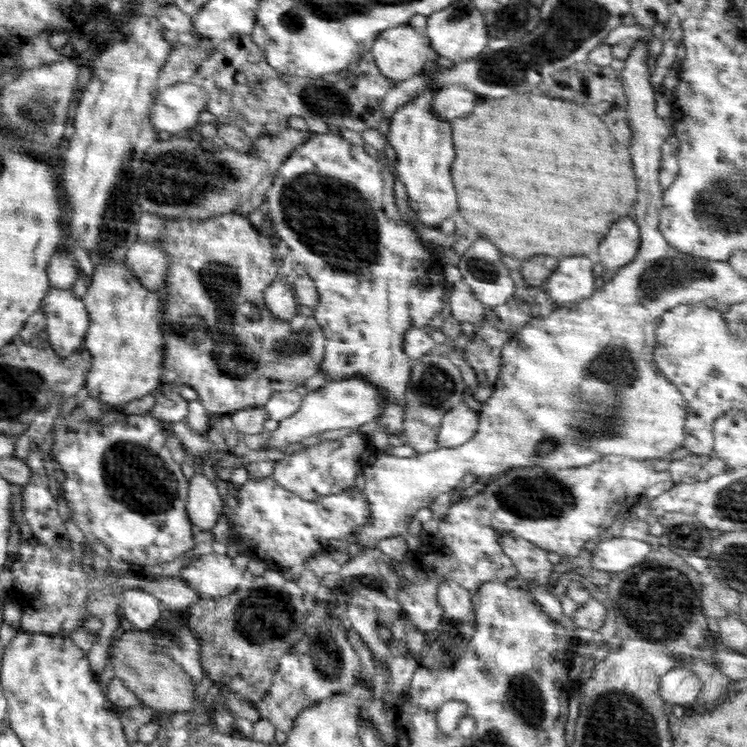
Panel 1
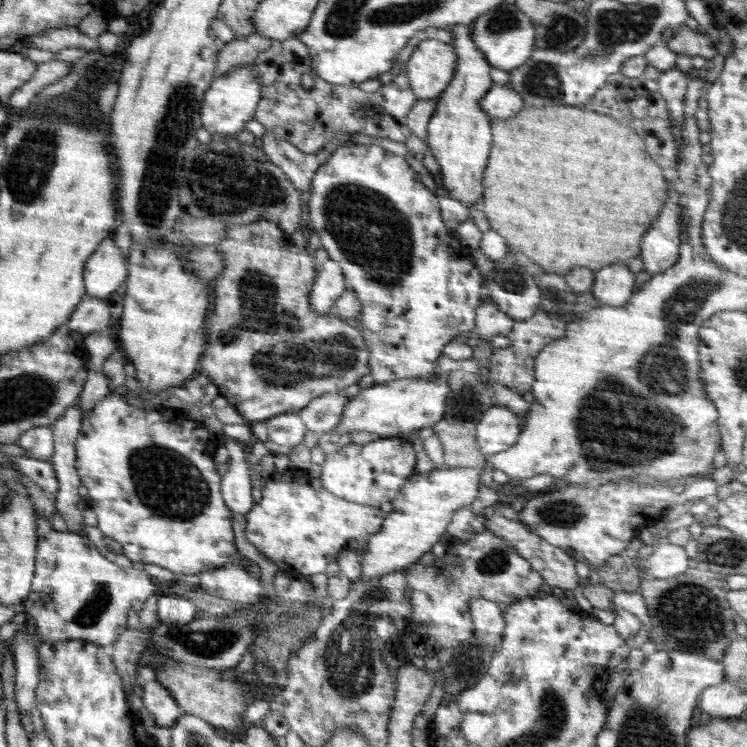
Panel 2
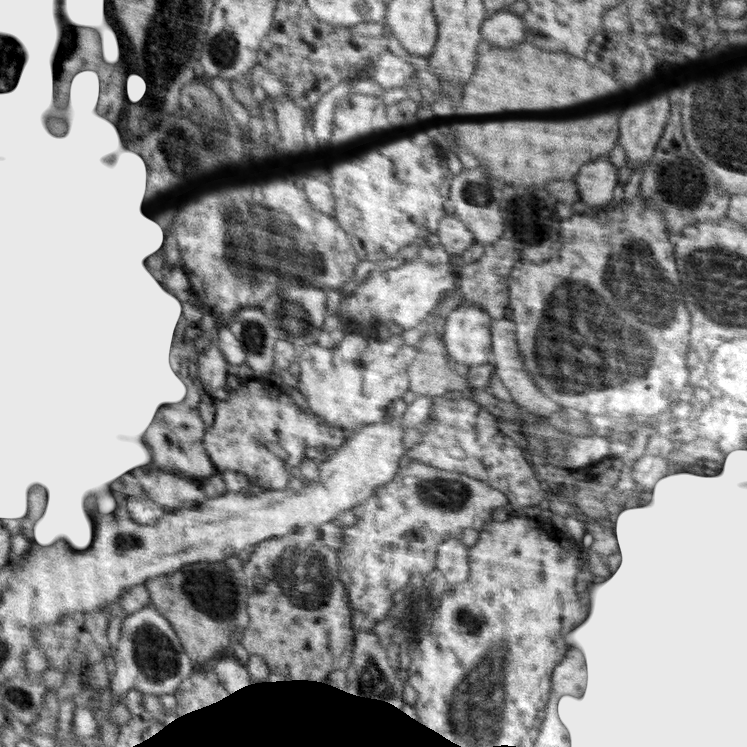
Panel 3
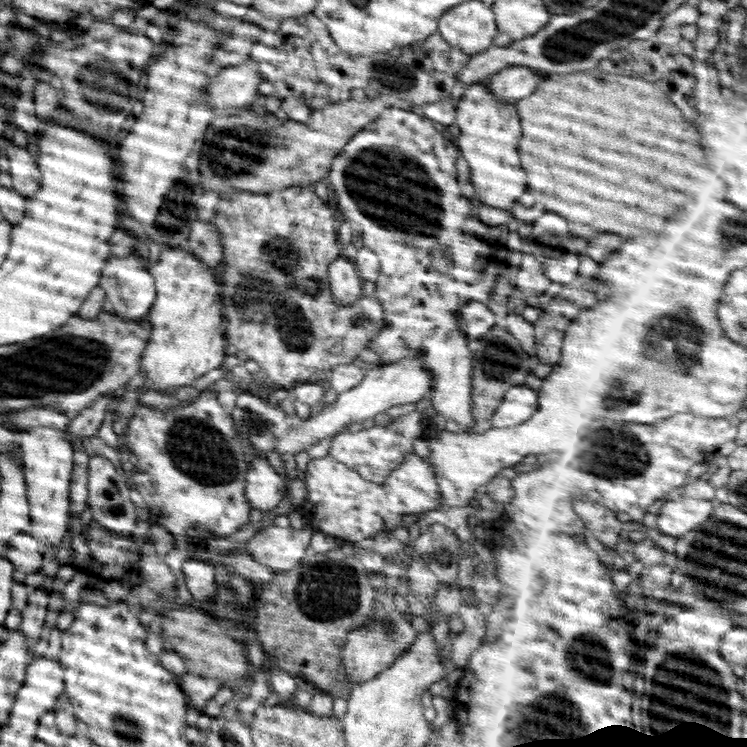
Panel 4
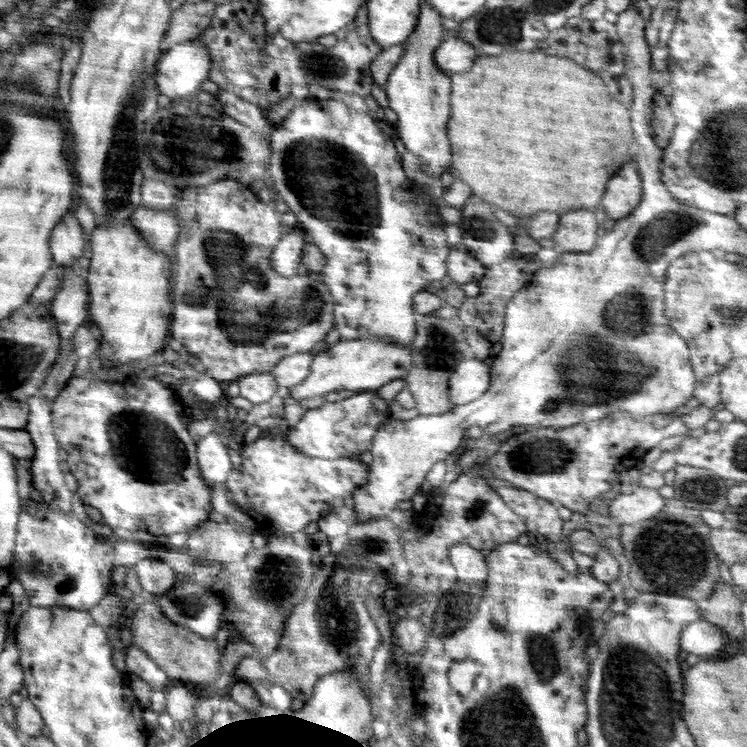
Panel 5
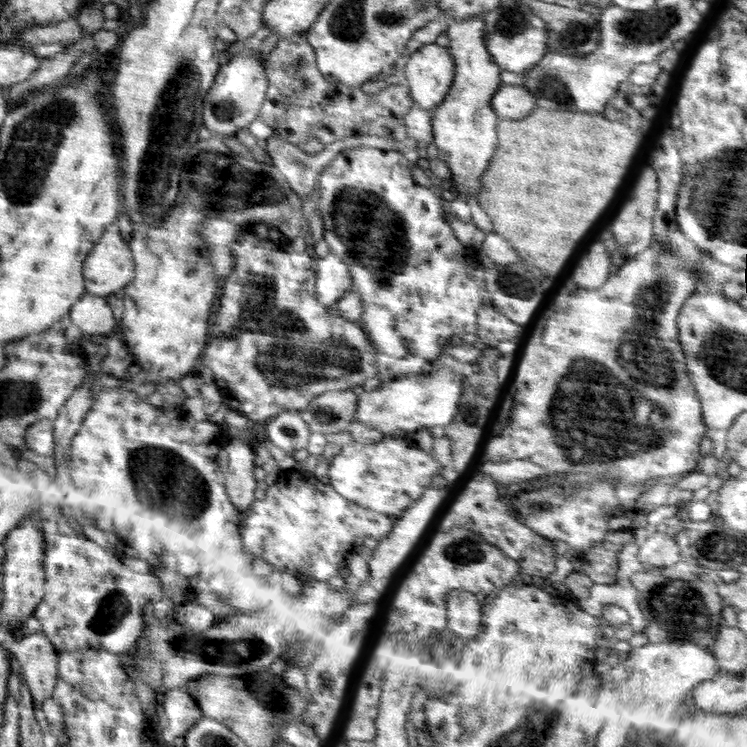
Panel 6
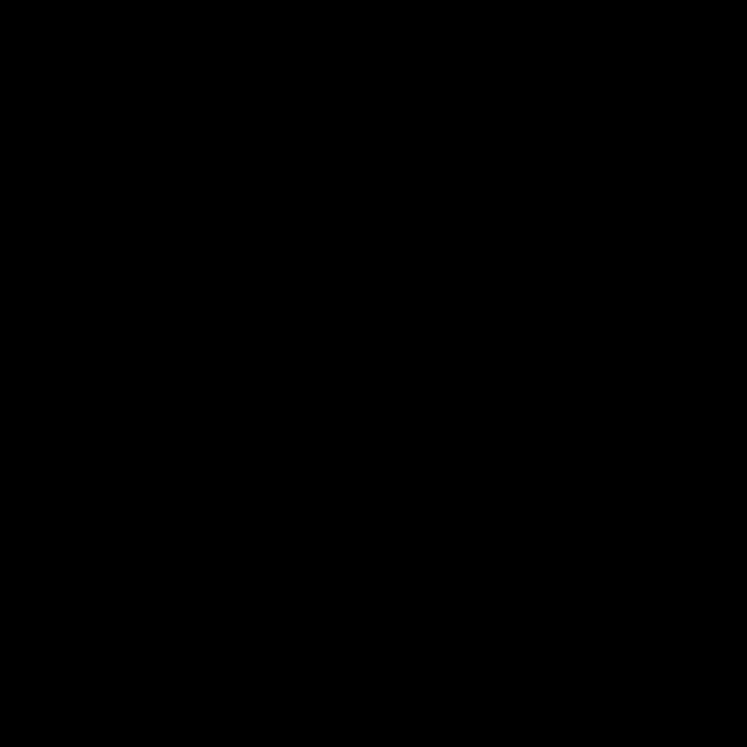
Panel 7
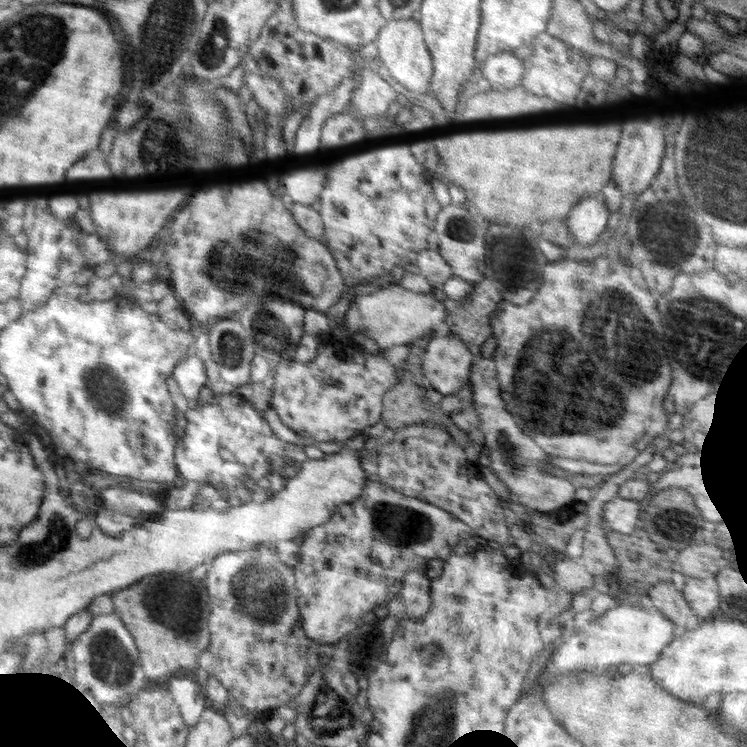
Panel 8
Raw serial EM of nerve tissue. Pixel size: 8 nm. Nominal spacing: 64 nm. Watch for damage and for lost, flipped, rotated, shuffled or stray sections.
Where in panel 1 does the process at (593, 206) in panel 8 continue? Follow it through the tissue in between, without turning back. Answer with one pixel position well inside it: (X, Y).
(575, 280)

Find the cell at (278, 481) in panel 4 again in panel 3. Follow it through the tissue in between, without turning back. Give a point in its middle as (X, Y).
(214, 371)

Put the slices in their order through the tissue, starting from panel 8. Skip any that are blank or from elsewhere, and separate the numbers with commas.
8, 3, 6, 2, 5, 1, 4

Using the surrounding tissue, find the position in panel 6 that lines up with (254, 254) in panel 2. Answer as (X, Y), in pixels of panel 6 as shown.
(253, 255)

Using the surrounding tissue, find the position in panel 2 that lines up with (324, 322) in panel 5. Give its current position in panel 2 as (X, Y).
(352, 367)

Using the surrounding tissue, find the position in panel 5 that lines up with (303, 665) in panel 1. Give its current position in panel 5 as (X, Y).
(316, 629)

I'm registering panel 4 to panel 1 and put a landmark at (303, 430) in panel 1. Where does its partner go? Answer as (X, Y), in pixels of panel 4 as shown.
(367, 404)

